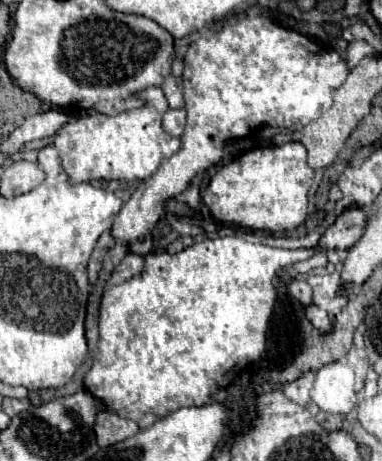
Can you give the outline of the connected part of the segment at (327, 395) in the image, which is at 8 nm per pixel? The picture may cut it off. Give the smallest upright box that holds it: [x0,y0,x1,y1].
[311,361,355,415]

